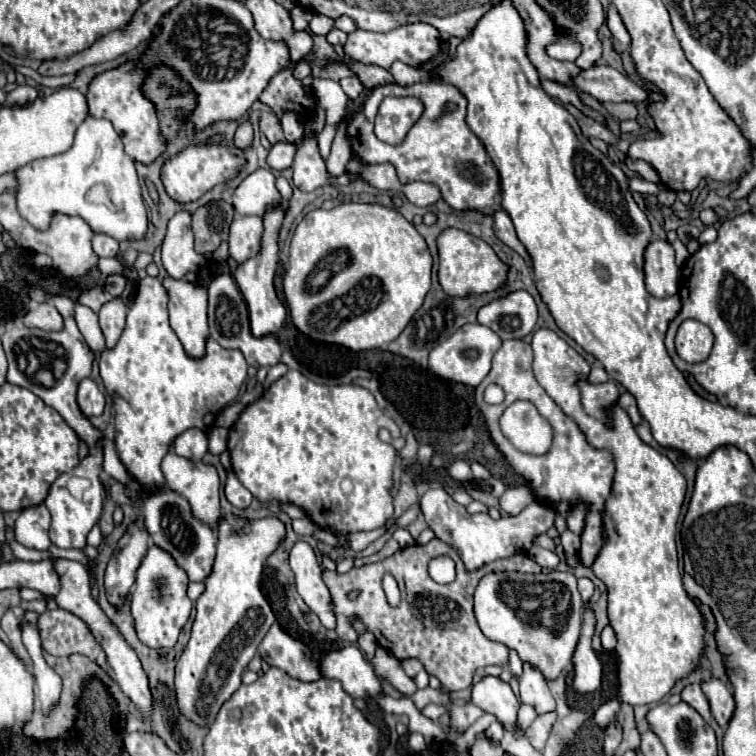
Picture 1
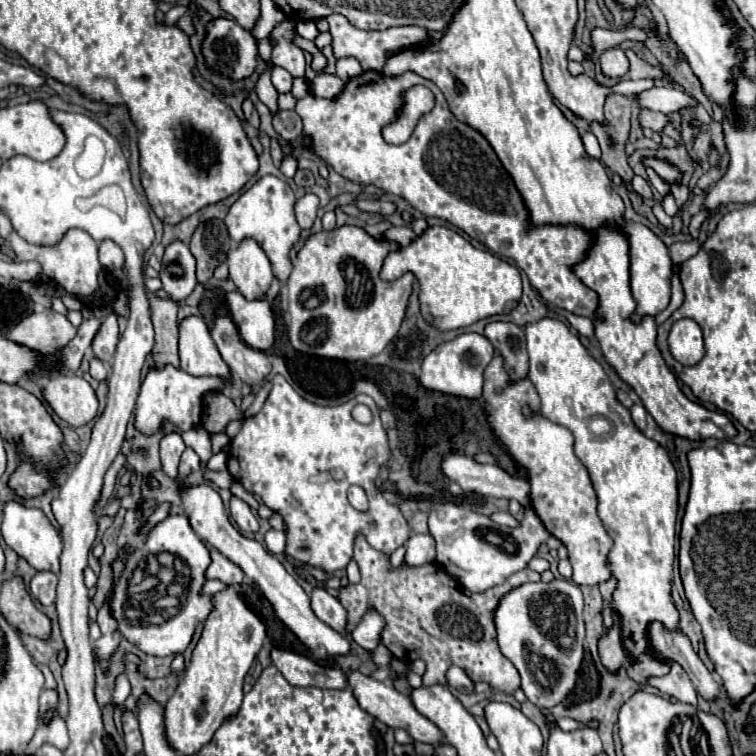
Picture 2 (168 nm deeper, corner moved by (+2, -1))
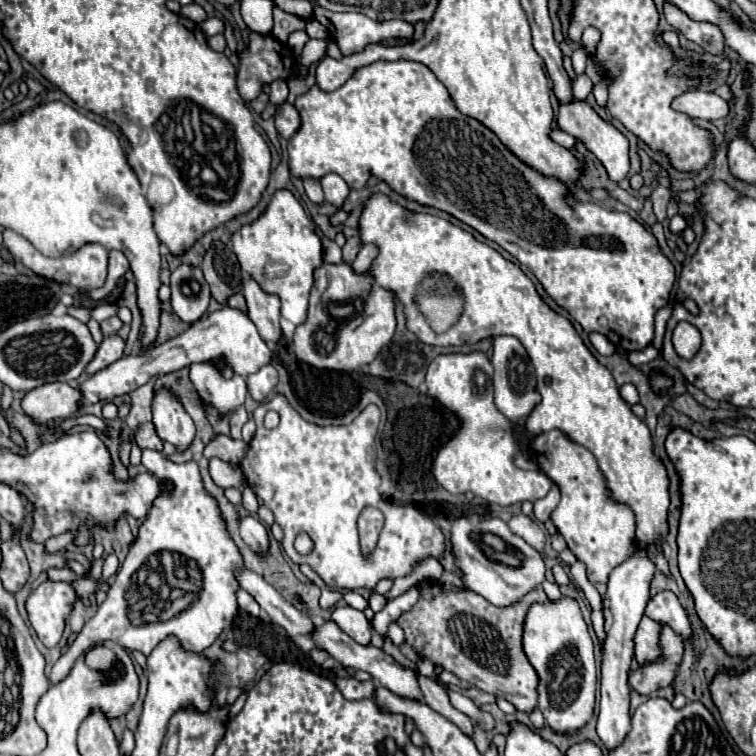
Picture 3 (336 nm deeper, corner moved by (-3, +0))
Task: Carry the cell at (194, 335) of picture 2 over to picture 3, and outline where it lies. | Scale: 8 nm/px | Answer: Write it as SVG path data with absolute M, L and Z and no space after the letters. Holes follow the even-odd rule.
M194 363L190 367L190 381L198 397L220 417L226 417L244 405L248 389L244 379L224 379L218 369L216 363Z

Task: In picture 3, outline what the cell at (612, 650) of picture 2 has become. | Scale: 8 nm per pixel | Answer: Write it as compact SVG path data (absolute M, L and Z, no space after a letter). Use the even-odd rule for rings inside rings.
M638 547L630 559L618 565L608 581L608 597L604 595L604 619L606 619L606 643L602 653L602 699L598 715L598 737L602 739L608 751L616 749L630 731L630 691L628 691L628 667L632 663L632 631L636 631L646 603L650 599L650 583L654 577L656 565L648 557L644 547Z

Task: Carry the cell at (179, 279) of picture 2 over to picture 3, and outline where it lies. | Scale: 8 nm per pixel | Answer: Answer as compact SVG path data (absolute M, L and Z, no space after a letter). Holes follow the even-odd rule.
M180 265L172 271L172 309L184 323L196 323L210 305L210 287L200 267Z

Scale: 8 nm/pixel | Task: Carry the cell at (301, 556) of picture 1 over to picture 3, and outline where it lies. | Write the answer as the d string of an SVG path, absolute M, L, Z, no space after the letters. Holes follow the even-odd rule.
M336 607L332 611L332 621L346 633L350 635L356 643L360 645L370 645L372 631L368 627L368 621L362 611L354 607Z

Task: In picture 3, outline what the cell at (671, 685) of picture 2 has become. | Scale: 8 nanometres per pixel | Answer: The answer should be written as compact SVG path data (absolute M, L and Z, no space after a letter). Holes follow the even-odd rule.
M644 615L638 629L636 629L636 635L634 635L636 661L644 663L644 659L652 659L652 655L656 655L658 641L660 641L660 625Z

